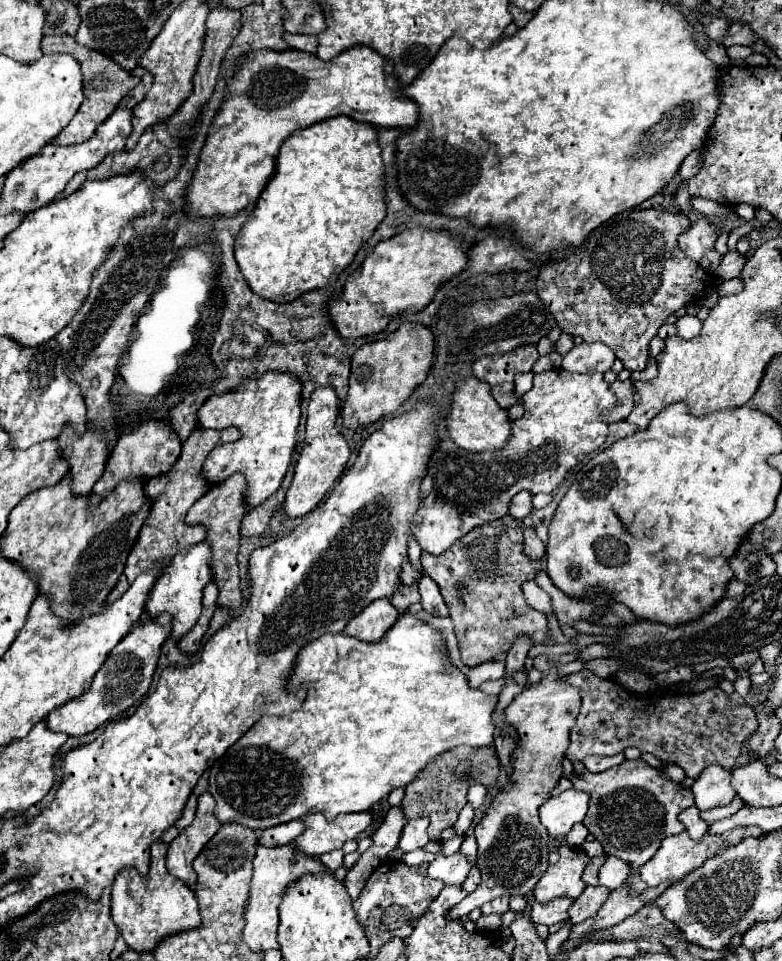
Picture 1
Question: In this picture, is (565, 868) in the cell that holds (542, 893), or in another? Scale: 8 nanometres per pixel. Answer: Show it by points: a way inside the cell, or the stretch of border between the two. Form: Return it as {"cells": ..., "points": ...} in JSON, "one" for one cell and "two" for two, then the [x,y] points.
{"cells":"one","points":[[544,893]]}

